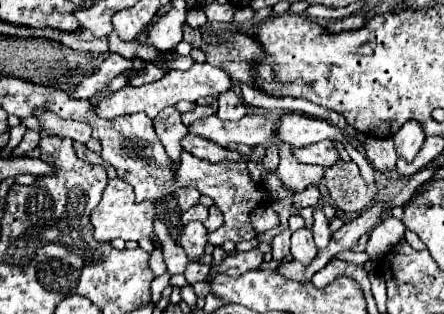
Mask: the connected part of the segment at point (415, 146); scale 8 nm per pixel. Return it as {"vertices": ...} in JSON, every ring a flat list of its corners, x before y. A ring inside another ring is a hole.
{"vertices":[[414,120,406,122,398,130,398,134,394,136,394,146,396,146,398,156,404,158,406,162,412,162,414,156,418,154,418,150,422,148,422,144,424,144,424,138,426,136,424,136,424,132,422,132,418,122,414,122]]}

